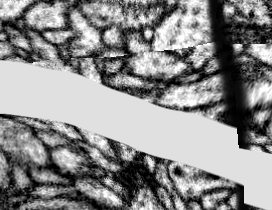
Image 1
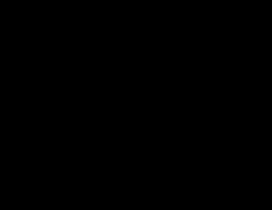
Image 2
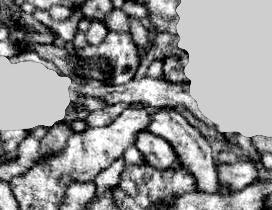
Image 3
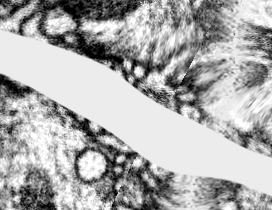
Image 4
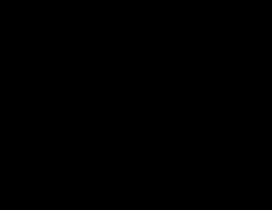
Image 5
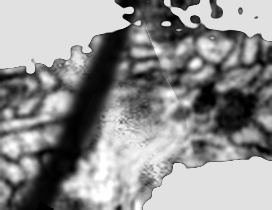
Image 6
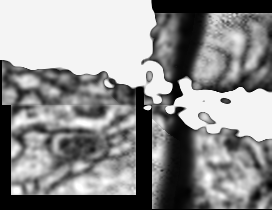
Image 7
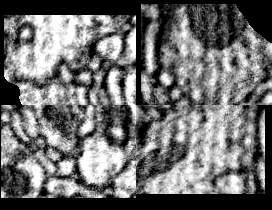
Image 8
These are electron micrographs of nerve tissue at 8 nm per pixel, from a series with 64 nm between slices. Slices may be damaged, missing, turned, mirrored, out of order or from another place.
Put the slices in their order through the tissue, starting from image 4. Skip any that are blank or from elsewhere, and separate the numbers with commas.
4, 8, 7, 6, 1, 3

